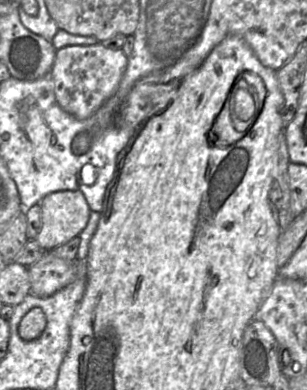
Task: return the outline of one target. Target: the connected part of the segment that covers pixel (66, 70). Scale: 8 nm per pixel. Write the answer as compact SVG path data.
M101 43L88 46L68 45L56 50L51 78L57 103L77 119L89 118L116 92L127 63L128 57L122 48L112 50Z

